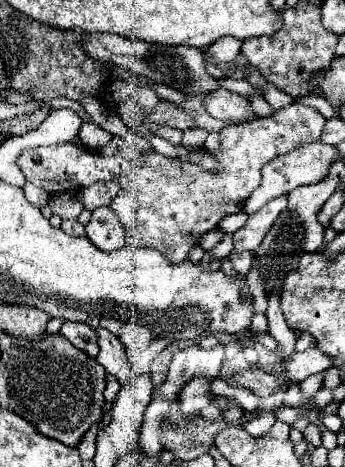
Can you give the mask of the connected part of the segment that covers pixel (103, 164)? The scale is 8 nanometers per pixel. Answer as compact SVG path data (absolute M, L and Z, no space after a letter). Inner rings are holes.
M295 101L293 105L279 109L269 117L223 127L221 147L217 153L213 153L213 157L221 163L221 173L217 175L203 171L199 165L191 165L185 159L155 153L151 144L155 133L149 133L141 125L127 126L134 134L134 139L127 141L113 135L109 147L101 153L91 153L89 149L73 143L29 149L25 151L25 163L29 163L27 169L31 173L23 175L37 187L41 187L47 179L67 177L73 179L73 183L81 189L97 181L119 181L123 187L120 191L137 197L135 223L130 231L125 231L125 245L151 247L161 251L169 261L181 263L187 259L189 249L199 243L201 235L215 229L223 215L243 211L247 197L259 187L261 167L265 161L283 155L297 145L317 141L323 125L325 117L317 109Z

